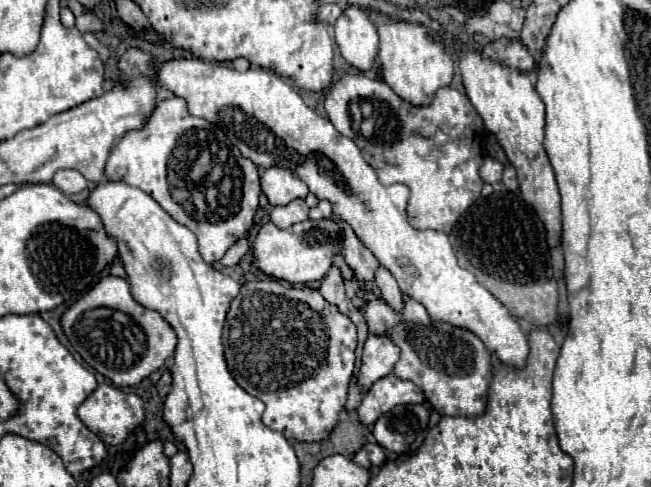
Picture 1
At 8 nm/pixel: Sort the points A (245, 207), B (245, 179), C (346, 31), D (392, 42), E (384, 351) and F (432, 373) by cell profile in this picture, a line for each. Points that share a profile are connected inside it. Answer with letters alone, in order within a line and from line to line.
A B
C
D
E
F

